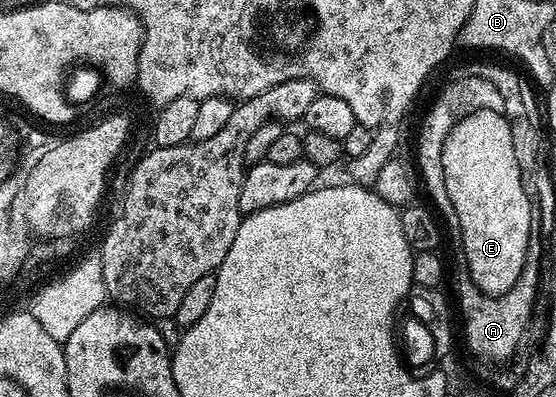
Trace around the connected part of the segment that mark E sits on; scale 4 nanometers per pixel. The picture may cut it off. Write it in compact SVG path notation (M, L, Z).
M479 110L454 124L442 148L442 172L446 176L446 196L450 198L520 198L512 202L508 218L504 210L484 214L484 210L460 210L458 241L464 249L464 262L472 273L472 282L481 295L510 292L526 271L528 241L534 226L516 226L516 218L532 217L532 198L524 186L524 177L514 157L510 124L503 114Z

